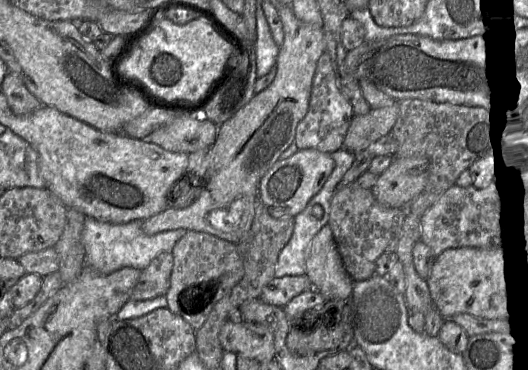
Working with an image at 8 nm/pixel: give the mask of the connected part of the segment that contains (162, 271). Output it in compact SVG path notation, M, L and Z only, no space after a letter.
M161 253L144 270L131 291L130 300L144 301L165 296L170 286L173 255Z

